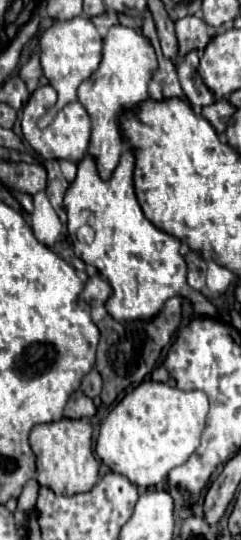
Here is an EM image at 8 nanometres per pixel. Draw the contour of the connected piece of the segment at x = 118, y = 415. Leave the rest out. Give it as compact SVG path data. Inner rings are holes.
M143 381L105 417L95 451L111 471L125 475L131 483L139 487L157 485L199 447L207 411L209 397L203 391L181 391L167 383Z

